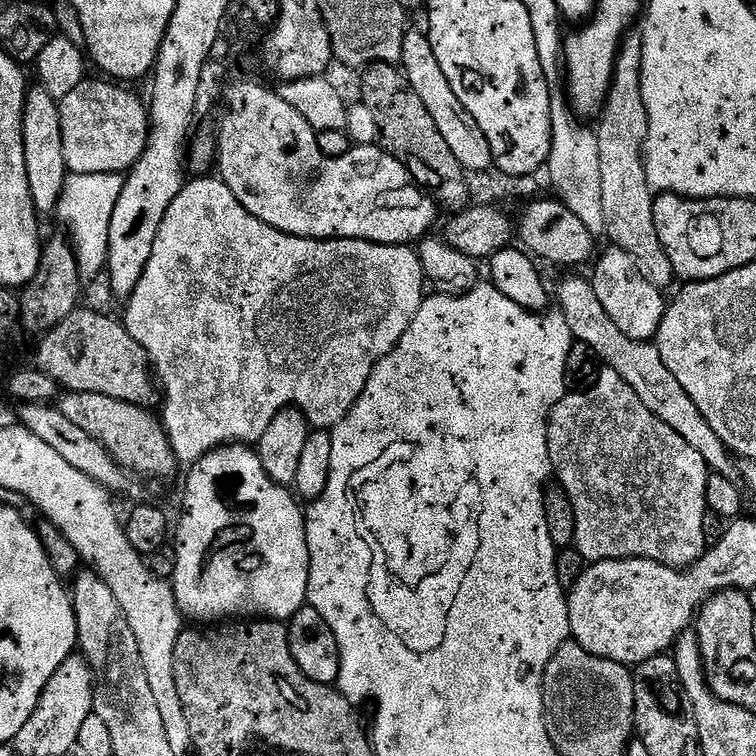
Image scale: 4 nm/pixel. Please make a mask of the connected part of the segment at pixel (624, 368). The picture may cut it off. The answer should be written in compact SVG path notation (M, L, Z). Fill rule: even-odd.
M572 276L560 284L560 289L554 292L554 296L560 299L558 304L559 312L566 318L567 325L570 326L573 339L584 345L589 345L598 354L601 363L609 368L618 370L622 374L622 382L642 398L642 406L650 410L666 426L678 430L694 450L702 454L702 458L708 463L709 469L717 476L725 476L731 480L736 480L738 476L738 464L733 453L728 447L710 430L710 422L702 418L702 410L694 406L694 401L690 399L690 394L682 390L682 385L678 383L678 378L670 374L670 369L666 367L666 362L662 362L662 356L658 353L655 343L643 340L636 340L623 334L622 330L610 319L610 314L602 307L602 302L598 299L591 281L587 278Z

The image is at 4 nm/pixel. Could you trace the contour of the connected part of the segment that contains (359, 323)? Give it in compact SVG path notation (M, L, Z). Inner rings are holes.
M212 174L201 175L204 176L201 180L189 179L178 194L178 198L174 198L174 202L170 202L170 210L166 210L166 218L162 218L162 226L158 226L158 238L154 238L154 254L150 254L150 262L146 262L146 270L142 270L142 278L138 281L134 294L127 297L128 309L125 310L124 316L122 315L124 328L130 334L130 338L134 338L134 342L138 342L138 346L142 346L142 350L146 350L148 361L151 362L155 375L158 377L158 384L162 389L162 404L164 400L162 423L170 446L174 450L177 461L184 463L185 460L185 465L188 466L195 464L197 460L215 451L216 448L222 448L225 445L259 445L262 434L266 434L266 429L270 427L270 422L274 422L274 418L281 410L289 406L298 409L313 429L331 430L335 428L338 422L342 422L342 418L346 418L346 414L350 414L350 410L354 406L354 402L358 402L362 390L366 390L366 382L370 382L370 374L374 374L374 366L378 366L378 362L382 362L382 358L386 358L386 354L390 354L390 350L394 350L394 346L400 341L402 334L406 334L406 330L410 330L410 322L414 322L414 314L418 314L418 310L426 298L423 264L417 256L415 247L402 244L375 244L369 240L311 240L301 236L291 236L282 230L274 230L274 226L254 218L254 214L250 214L246 210L246 206L242 206L242 202L238 202L238 198L234 198L230 186L226 186L224 181L215 175L212 175L213 177L208 175Z

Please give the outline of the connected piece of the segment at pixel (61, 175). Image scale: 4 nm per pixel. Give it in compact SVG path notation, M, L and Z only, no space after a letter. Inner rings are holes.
M29 87L28 96L24 99L22 138L26 146L26 178L30 178L30 196L34 198L36 211L40 214L55 213L70 173L66 166L66 154L62 150L60 101L55 100L45 88Z

